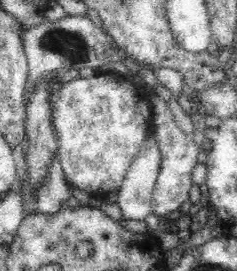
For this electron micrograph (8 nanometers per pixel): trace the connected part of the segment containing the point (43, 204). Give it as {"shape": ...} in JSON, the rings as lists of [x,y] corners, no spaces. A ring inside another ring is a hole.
{"shape":[[[53,157],[51,166],[49,166],[49,175],[48,188],[41,192],[36,205],[36,211],[45,214],[52,214],[63,209],[61,207],[63,201],[72,196],[58,157]]]}

